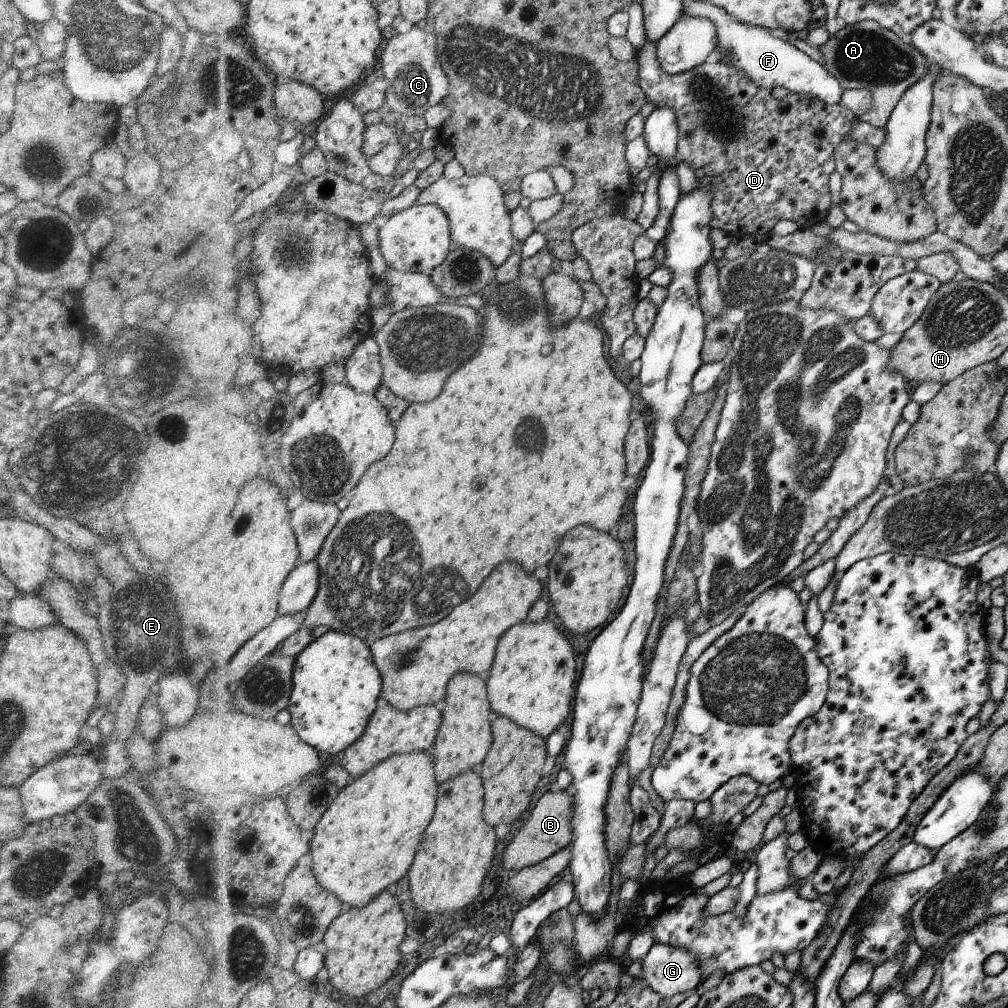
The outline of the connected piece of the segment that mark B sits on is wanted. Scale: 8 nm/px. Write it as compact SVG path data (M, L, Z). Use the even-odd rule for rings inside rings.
M545 789L535 803L536 806L532 808L528 820L504 850L502 867L507 871L516 868L522 870L540 864L573 843L574 797L572 794L567 790L554 792Z

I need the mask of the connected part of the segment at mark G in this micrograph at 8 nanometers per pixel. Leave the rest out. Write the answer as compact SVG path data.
M654 944L641 964L640 978L662 997L690 994L702 984L698 958L684 948Z

